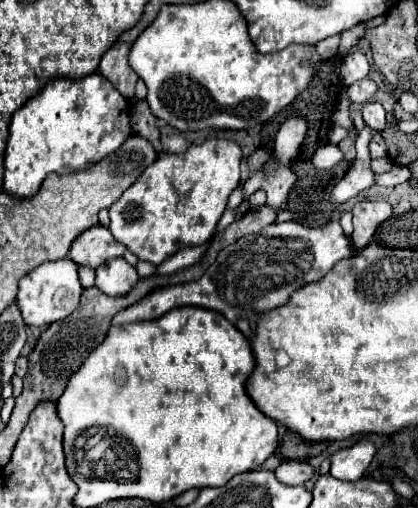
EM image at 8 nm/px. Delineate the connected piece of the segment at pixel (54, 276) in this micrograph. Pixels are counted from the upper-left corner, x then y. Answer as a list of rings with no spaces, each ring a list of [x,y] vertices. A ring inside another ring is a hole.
[[[65,257],[61,261],[43,263],[21,279],[19,293],[17,293],[17,307],[21,311],[25,325],[47,327],[55,321],[69,317],[77,309],[81,291],[83,291],[83,287],[77,277],[77,265],[69,257]]]

